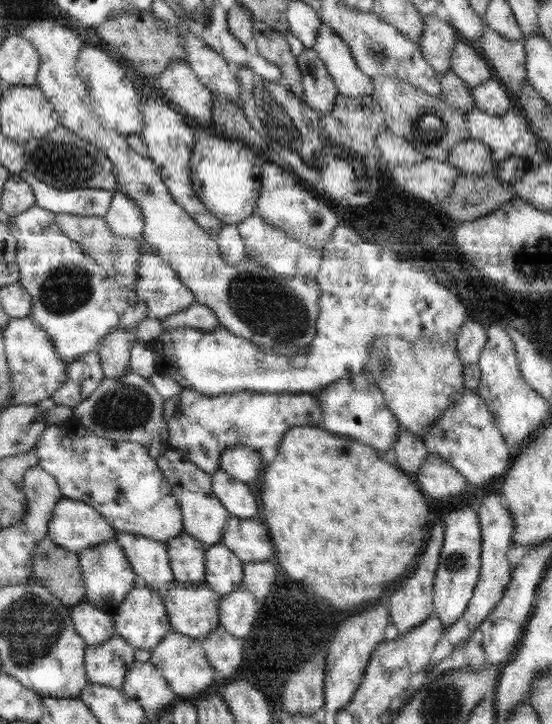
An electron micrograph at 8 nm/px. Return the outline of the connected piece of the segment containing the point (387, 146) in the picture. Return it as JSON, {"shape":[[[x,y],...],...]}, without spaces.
{"shape":[[[382,129],[376,135],[375,141],[382,156],[381,160],[388,163],[416,164],[427,158],[420,149],[390,129]]]}

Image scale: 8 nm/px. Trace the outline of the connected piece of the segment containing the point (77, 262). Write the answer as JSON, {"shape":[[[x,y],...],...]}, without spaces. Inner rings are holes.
{"shape":[[[37,205],[10,217],[8,227],[16,239],[19,283],[32,299],[29,316],[47,332],[52,346],[65,361],[87,352],[99,352],[104,337],[119,328],[136,328],[148,314],[148,307],[132,289],[120,286],[83,253],[80,244],[68,239],[56,225],[54,213]]]}

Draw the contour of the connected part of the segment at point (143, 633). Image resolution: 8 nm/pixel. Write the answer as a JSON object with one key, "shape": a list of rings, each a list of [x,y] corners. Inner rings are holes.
{"shape":[[[133,588],[114,614],[116,634],[136,649],[151,650],[172,629],[163,597],[147,588]]]}

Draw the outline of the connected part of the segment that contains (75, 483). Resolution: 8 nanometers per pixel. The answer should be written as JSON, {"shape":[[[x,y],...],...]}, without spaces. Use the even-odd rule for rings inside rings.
{"shape":[[[70,418],[59,425],[48,425],[38,439],[35,451],[39,460],[37,465],[56,479],[63,496],[95,508],[112,525],[116,534],[132,533],[167,543],[183,532],[183,514],[179,500],[143,444],[136,441],[113,441],[96,436],[75,418]]]}

